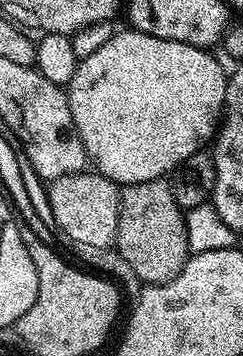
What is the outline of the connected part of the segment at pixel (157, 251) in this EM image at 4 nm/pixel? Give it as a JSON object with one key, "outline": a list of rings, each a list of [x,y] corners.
{"outline":[[[167,178],[151,179],[129,183],[120,192],[120,216],[116,230],[115,250],[120,250],[124,263],[141,279],[141,284],[169,283],[184,267],[190,254],[188,249],[188,234],[184,217],[186,211],[178,205],[172,192],[171,182]]]}

